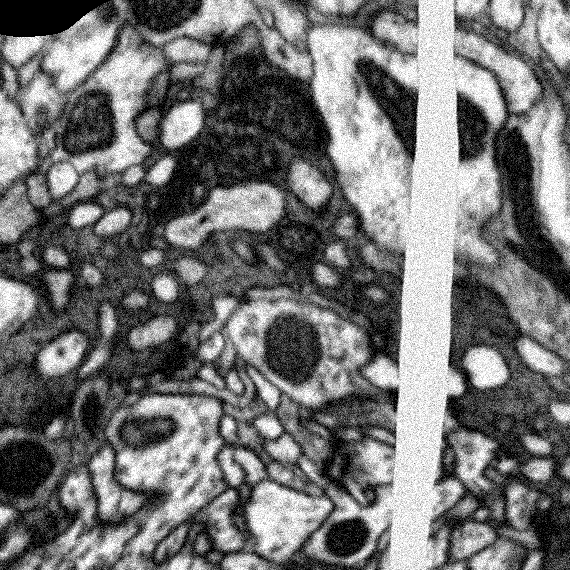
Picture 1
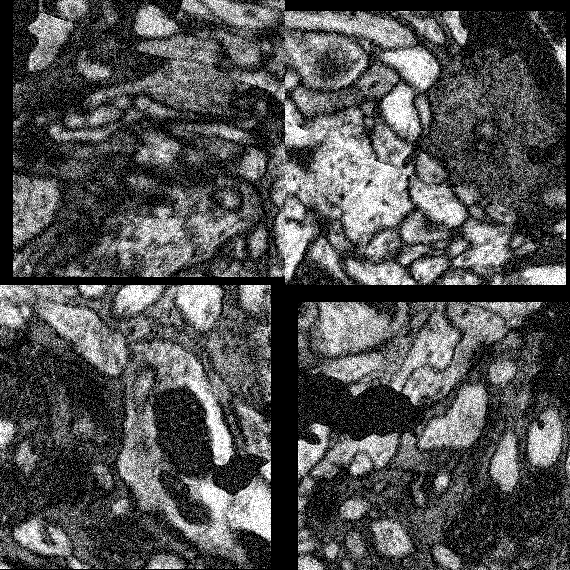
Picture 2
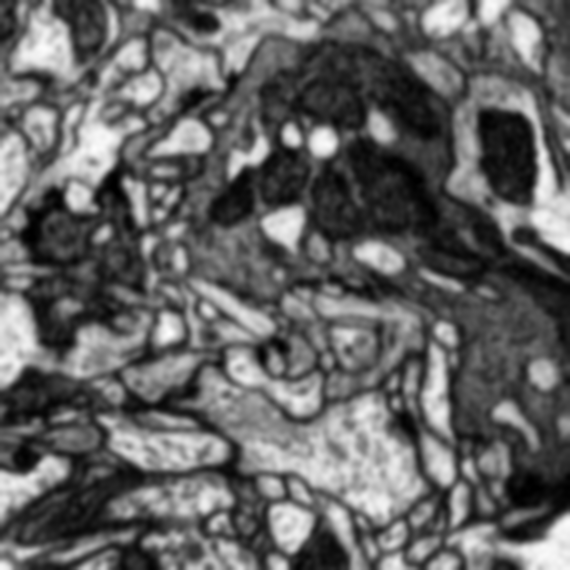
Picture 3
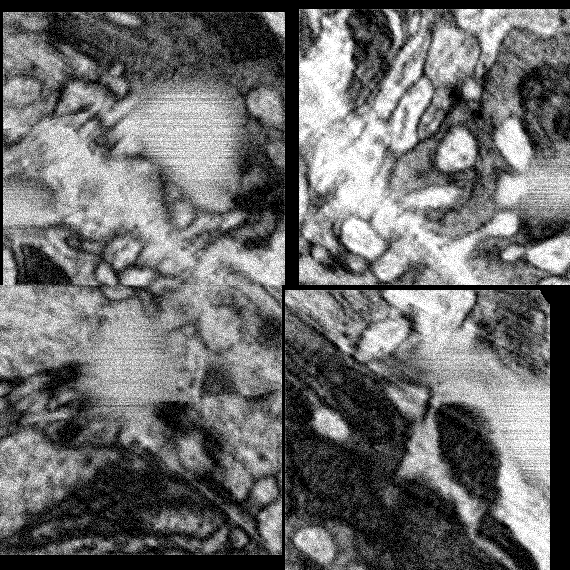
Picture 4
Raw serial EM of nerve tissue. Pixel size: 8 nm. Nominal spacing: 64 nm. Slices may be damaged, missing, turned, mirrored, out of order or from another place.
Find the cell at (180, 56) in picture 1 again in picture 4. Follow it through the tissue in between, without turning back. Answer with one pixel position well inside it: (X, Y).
(449, 55)

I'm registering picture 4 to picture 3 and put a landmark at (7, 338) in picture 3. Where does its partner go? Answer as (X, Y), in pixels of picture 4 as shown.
(25, 323)

